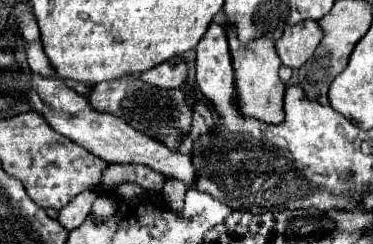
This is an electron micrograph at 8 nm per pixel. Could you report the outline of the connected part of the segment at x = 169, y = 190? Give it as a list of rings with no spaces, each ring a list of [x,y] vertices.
[[[166,180],[164,184],[164,200],[168,202],[168,206],[176,212],[180,212],[184,208],[184,194],[186,194],[186,188],[182,182],[172,182],[172,180]]]

